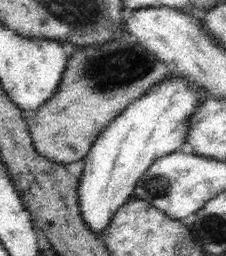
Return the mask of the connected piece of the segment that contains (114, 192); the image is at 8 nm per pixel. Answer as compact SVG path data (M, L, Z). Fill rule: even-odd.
M172 73L161 82L155 82L151 90L141 94L139 98L133 100L129 106L117 117L107 128L97 137L94 145L83 158L83 171L78 180L78 202L79 211L83 218L83 223L91 228L91 233L97 239L103 240L104 231L111 223L116 211L133 198L136 183L139 178L147 172L155 158L163 155L173 154L180 151L181 146L186 142L186 136L190 132L190 116L198 109L201 102L206 100L205 87L192 86L186 78Z

